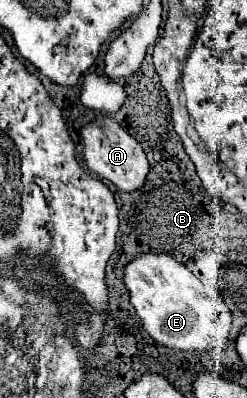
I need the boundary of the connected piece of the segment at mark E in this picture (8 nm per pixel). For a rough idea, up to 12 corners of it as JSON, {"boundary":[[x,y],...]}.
{"boundary":[[168,253],[124,265],[154,341],[222,353],[230,311]]}

